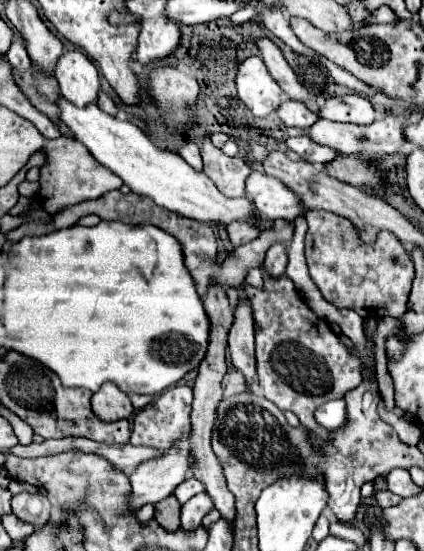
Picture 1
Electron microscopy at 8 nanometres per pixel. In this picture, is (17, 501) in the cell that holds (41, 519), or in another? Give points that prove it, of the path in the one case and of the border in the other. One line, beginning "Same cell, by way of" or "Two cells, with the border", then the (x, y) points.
Same cell, by way of (29, 517)

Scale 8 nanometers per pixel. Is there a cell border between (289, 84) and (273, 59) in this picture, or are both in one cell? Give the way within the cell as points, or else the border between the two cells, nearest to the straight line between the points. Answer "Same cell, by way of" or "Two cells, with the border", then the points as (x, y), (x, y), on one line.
Same cell, by way of (283, 71)

